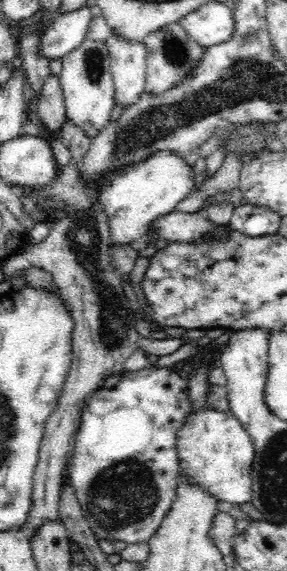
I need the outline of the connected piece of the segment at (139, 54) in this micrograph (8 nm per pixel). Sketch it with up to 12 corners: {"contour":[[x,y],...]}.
{"contour":[[113,33],[115,103],[134,105],[144,93],[147,49]]}

